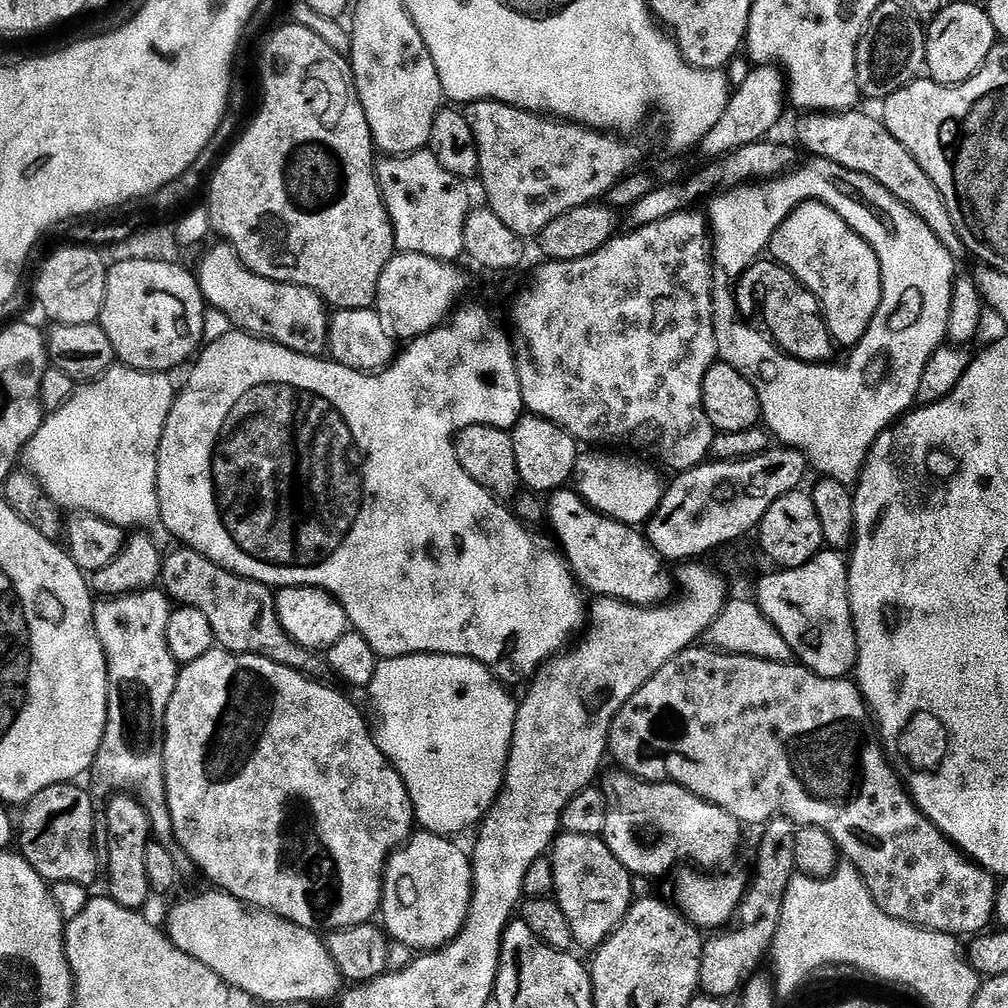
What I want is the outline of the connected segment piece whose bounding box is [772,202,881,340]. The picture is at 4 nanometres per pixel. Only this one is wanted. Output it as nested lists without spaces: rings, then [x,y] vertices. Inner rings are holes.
[[[809,202],[807,204],[800,204],[796,207],[793,212],[788,215],[786,222],[782,222],[782,226],[778,226],[778,230],[772,235],[772,241],[774,241],[778,248],[776,254],[782,258],[782,262],[784,262],[784,264],[790,264],[790,266],[799,273],[802,282],[805,282],[806,286],[809,286],[810,289],[815,289],[815,294],[817,294],[824,304],[824,320],[828,323],[828,326],[832,328],[832,338],[838,336],[840,340],[860,340],[860,332],[864,332],[864,324],[868,324],[868,316],[874,316],[872,315],[872,308],[876,308],[881,304],[879,301],[881,266],[870,245],[868,245],[867,242],[865,242],[862,237],[859,236],[858,233],[856,233],[856,231],[836,213],[836,211],[834,211],[833,208],[827,208],[826,205],[819,202]],[[872,292],[876,292],[877,304],[864,304],[864,296],[872,296]]]

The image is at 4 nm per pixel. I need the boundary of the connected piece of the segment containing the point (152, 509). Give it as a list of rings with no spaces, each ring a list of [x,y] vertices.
[[[113,366],[96,380],[81,383],[77,387],[76,393],[70,398],[70,402],[66,402],[66,406],[62,406],[56,412],[49,412],[45,415],[44,421],[40,424],[40,429],[36,431],[34,438],[26,449],[26,461],[28,460],[26,468],[27,471],[38,478],[38,482],[46,490],[46,494],[50,494],[52,501],[61,510],[77,508],[75,510],[77,513],[100,516],[106,522],[110,522],[119,528],[139,530],[141,533],[151,536],[157,548],[161,550],[167,549],[173,543],[172,535],[166,530],[166,526],[162,522],[160,503],[158,502],[158,450],[162,442],[162,430],[166,426],[166,418],[170,418],[170,410],[177,394],[177,389],[175,387],[172,388],[172,378],[171,375],[163,372],[143,372],[133,368]]]

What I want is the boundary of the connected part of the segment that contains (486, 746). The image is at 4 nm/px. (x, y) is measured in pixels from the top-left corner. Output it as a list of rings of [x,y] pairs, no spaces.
[[[394,656],[377,663],[374,682],[366,689],[380,715],[380,729],[377,727],[374,732],[376,744],[398,770],[412,799],[416,824],[423,831],[456,838],[467,828],[475,829],[500,797],[518,707],[500,684],[503,683],[491,668],[465,656]]]

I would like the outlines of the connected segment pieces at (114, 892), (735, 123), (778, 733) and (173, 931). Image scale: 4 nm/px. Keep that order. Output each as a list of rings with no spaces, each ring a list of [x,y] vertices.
[[[131,794],[113,795],[108,809],[102,812],[102,828],[109,834],[110,862],[106,871],[108,877],[107,895],[118,906],[133,910],[143,909],[148,896],[153,895],[150,878],[146,878],[146,846],[153,839],[150,818],[139,800]]]
[[[762,64],[751,69],[753,72],[741,82],[735,85],[731,93],[726,110],[722,118],[718,120],[718,126],[714,128],[706,137],[702,145],[702,151],[708,155],[708,158],[723,158],[736,148],[750,146],[754,142],[763,140],[773,135],[772,131],[776,128],[776,123],[784,116],[784,104],[786,108],[786,76],[779,67],[771,64]]]
[[[693,646],[667,661],[666,666],[662,666],[662,670],[658,670],[658,674],[654,674],[654,678],[650,678],[650,682],[646,682],[646,686],[642,686],[642,690],[638,690],[638,694],[634,694],[634,698],[630,698],[626,706],[622,706],[612,723],[608,746],[611,759],[616,759],[620,763],[617,765],[623,771],[639,776],[641,780],[680,784],[698,798],[729,812],[741,825],[763,826],[769,820],[780,817],[791,820],[797,826],[818,826],[826,830],[826,834],[830,834],[840,848],[843,859],[860,871],[860,876],[866,882],[874,902],[878,902],[878,906],[886,910],[890,918],[898,918],[920,928],[929,928],[931,932],[949,932],[957,938],[972,938],[993,927],[998,893],[997,877],[988,872],[983,865],[977,864],[971,856],[961,852],[948,839],[948,835],[928,817],[927,811],[914,799],[905,781],[904,784],[900,781],[900,776],[892,769],[891,762],[884,757],[886,745],[878,731],[878,724],[869,709],[868,701],[851,679],[822,678],[814,675],[799,662],[776,663],[758,657],[734,656],[707,646]]]
[[[211,891],[204,892],[201,896],[192,896],[169,910],[166,935],[174,946],[178,946],[178,950],[190,954],[198,962],[214,970],[214,974],[218,974],[229,989],[241,988],[246,995],[253,996],[264,1004],[282,1006],[286,1002],[328,1000],[336,991],[341,991],[340,967],[336,965],[325,937],[319,931],[298,926],[265,908],[243,904],[228,892]]]

